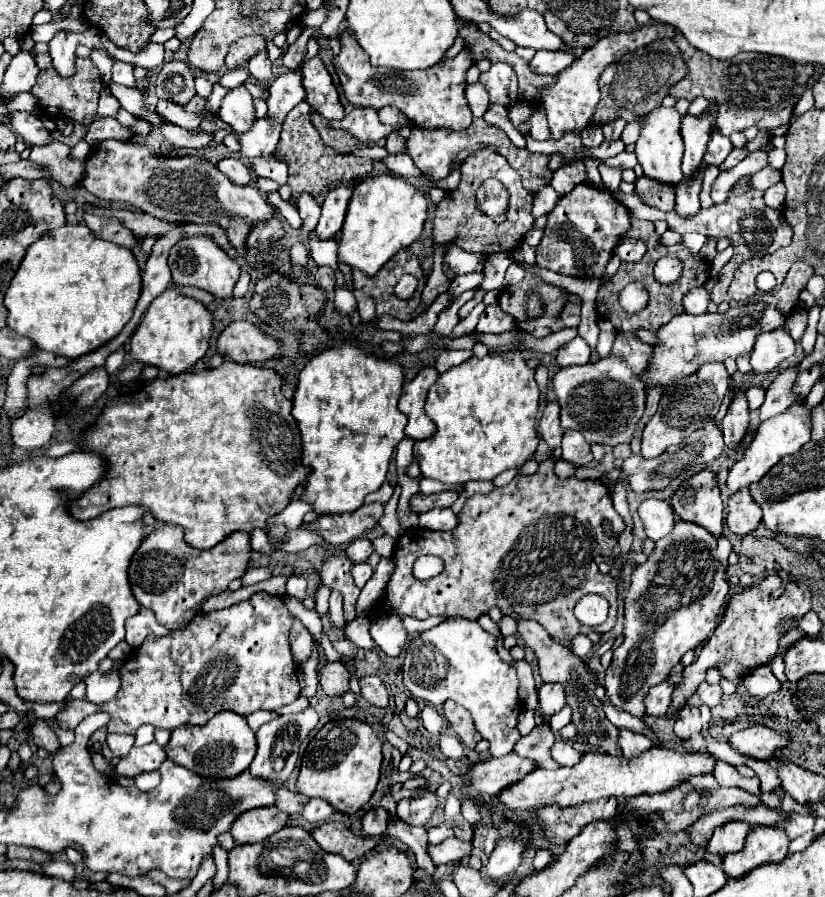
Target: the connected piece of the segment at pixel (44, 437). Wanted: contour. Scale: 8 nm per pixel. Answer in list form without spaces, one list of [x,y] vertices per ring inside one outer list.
[[[48,408],[30,410],[12,422],[12,440],[16,446],[24,450],[34,450],[48,444],[52,430],[54,430],[54,418]]]

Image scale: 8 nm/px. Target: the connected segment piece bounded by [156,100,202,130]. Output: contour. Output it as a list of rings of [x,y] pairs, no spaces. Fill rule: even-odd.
[[[158,100],[156,112],[162,114],[162,116],[166,116],[172,124],[178,124],[178,126],[188,128],[188,130],[198,128],[200,122],[202,122],[202,118],[198,114],[190,114],[180,104],[174,104],[174,102],[168,102],[168,100]]]

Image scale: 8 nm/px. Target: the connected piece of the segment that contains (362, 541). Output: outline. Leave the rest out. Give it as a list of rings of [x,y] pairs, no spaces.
[[[358,538],[346,546],[346,556],[352,562],[366,562],[372,552],[374,552],[374,546],[368,538]]]

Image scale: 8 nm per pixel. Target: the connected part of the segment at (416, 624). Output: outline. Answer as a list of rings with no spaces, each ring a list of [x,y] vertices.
[[[408,616],[401,618],[404,628],[406,628],[407,632],[411,635],[431,629],[446,619],[447,617],[445,616],[433,616],[423,621]]]

